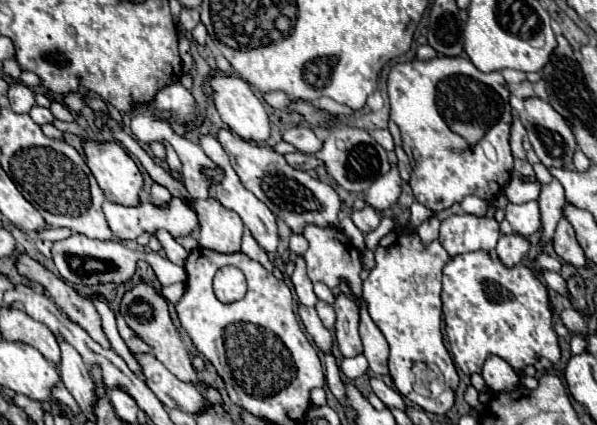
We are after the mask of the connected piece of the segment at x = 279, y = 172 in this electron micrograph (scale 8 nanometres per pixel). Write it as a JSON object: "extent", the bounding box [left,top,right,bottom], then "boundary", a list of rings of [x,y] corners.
{"extent":[219,128,341,232],"boundary":[[[227,128],[219,130],[219,142],[229,154],[231,166],[239,174],[243,186],[251,190],[261,202],[265,202],[273,214],[279,214],[293,232],[303,232],[307,224],[317,224],[323,228],[337,226],[337,214],[341,208],[341,200],[329,184],[319,182],[317,178],[309,176],[305,170],[297,170],[289,166],[285,156],[275,152],[275,148],[267,144],[243,140],[237,134],[229,132]]]}

